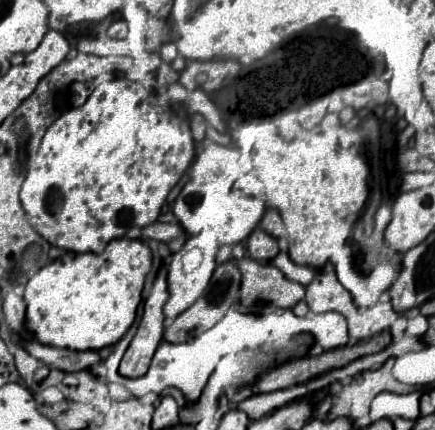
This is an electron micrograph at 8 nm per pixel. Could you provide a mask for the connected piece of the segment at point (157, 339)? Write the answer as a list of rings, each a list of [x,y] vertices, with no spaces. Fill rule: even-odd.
[[[165,271],[159,273],[151,295],[145,299],[143,305],[143,317],[137,327],[135,337],[131,339],[121,365],[119,365],[119,375],[135,379],[141,377],[149,371],[151,359],[155,355],[155,349],[161,343],[163,335],[163,311],[161,307],[167,301],[167,283],[165,283]]]

